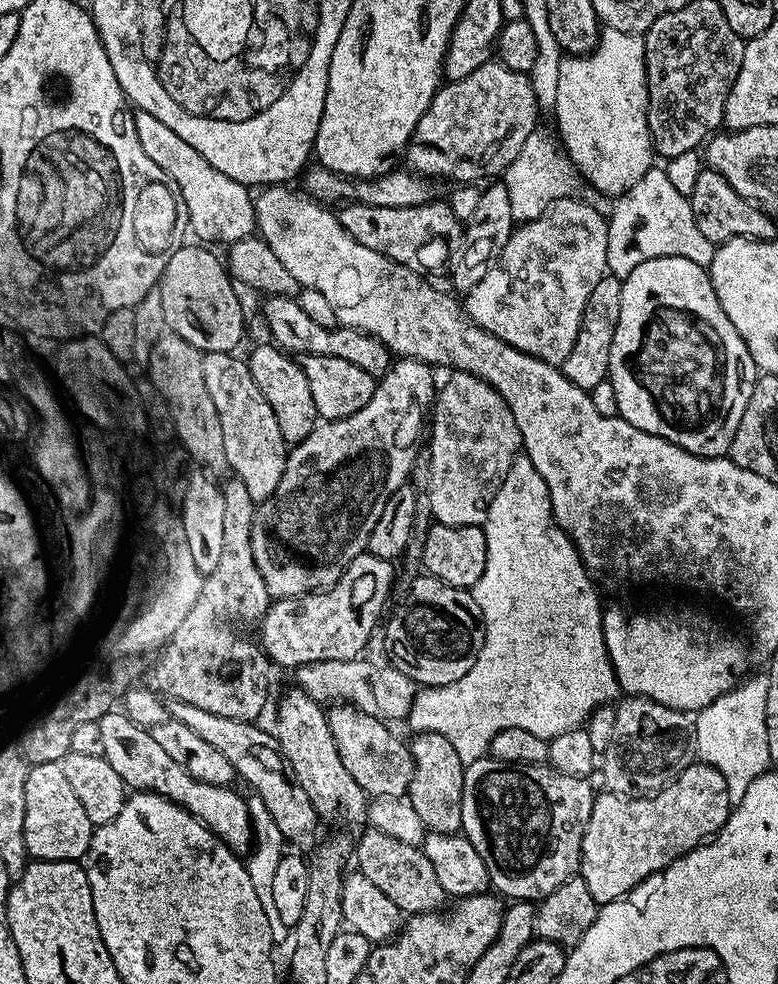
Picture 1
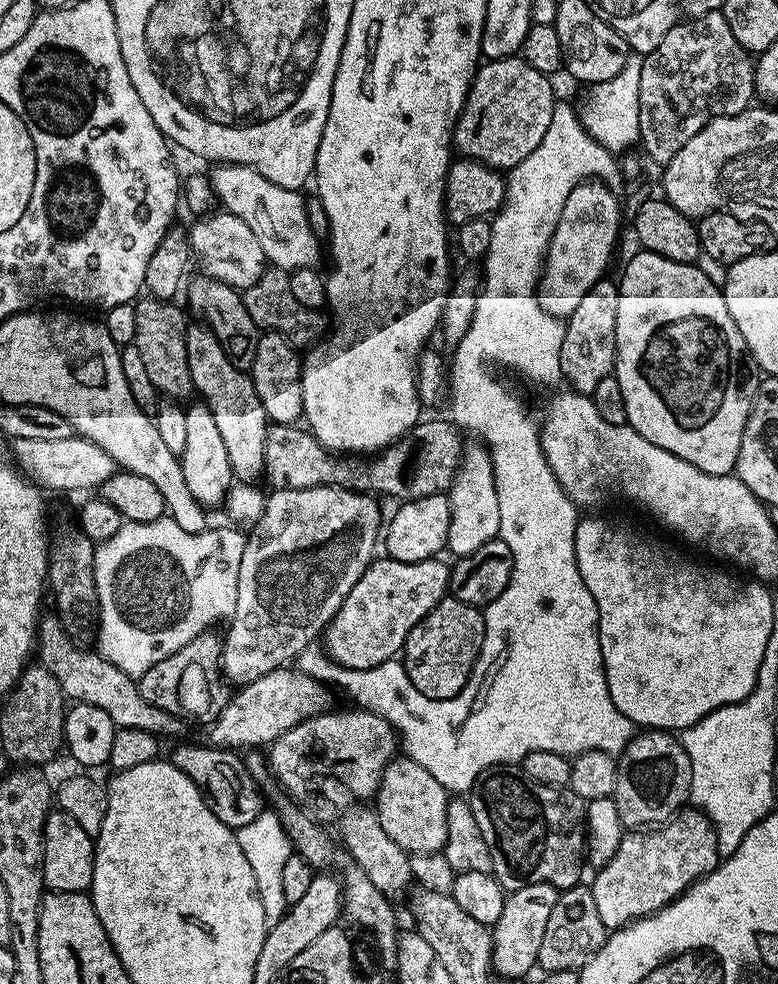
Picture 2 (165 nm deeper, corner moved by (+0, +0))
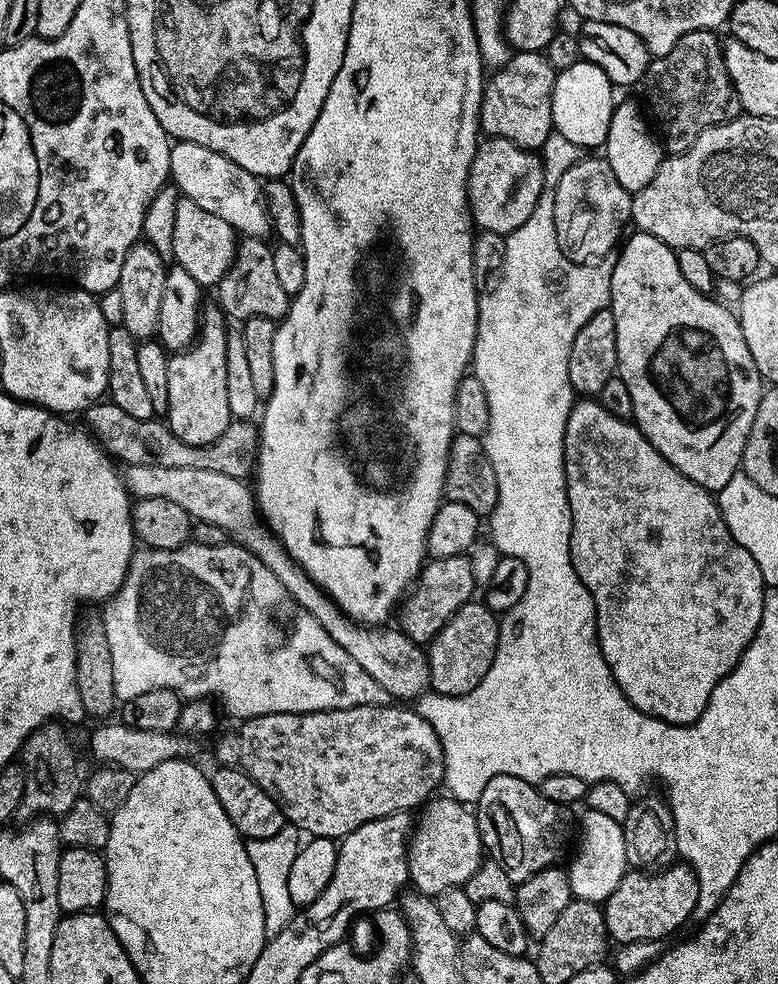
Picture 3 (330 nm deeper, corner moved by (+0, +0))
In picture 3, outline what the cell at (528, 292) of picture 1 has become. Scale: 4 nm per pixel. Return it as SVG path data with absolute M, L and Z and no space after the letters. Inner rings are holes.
M596 154L589 156L592 156L589 160L588 157L582 158L574 166L570 166L570 170L566 170L566 174L562 174L562 178L554 186L552 192L554 230L558 234L558 246L562 250L562 254L566 254L566 258L570 258L570 262L575 264L597 264L600 260L609 259L613 255L614 249L621 243L622 237L625 235L624 227L629 227L632 218L633 193L619 185L608 160Z

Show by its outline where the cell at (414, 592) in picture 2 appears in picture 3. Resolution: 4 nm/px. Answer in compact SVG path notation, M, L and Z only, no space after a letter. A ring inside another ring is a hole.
M467 555L451 556L450 558L432 558L420 569L418 583L407 593L406 599L399 605L398 617L400 616L399 627L414 643L421 646L427 645L446 626L448 619L469 600L473 599L476 588L476 572L468 561Z

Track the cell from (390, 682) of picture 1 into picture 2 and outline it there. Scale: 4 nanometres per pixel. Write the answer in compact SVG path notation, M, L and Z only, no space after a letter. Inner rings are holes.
M285 666L243 685L240 692L227 701L225 708L207 725L207 743L214 748L229 750L256 750L271 745L286 730L298 726L306 718L329 711L332 700L329 685L309 676L303 670Z

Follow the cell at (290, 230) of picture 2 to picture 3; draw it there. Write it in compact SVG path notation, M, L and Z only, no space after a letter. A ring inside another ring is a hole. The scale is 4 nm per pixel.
M177 140L170 150L170 180L181 197L198 203L207 213L218 214L218 218L230 222L241 237L264 238L272 232L261 181L250 174L250 170L242 170L238 162L230 162L230 158L206 150L206 146L198 146L198 142Z

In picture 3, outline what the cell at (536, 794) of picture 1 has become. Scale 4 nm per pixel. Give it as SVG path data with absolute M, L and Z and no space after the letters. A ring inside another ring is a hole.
M510 774L495 776L486 782L486 790L482 790L474 811L487 855L500 863L514 882L530 878L543 868L559 865L568 848L568 839L574 836L574 824L568 821L569 809L565 805L550 802L535 783Z

